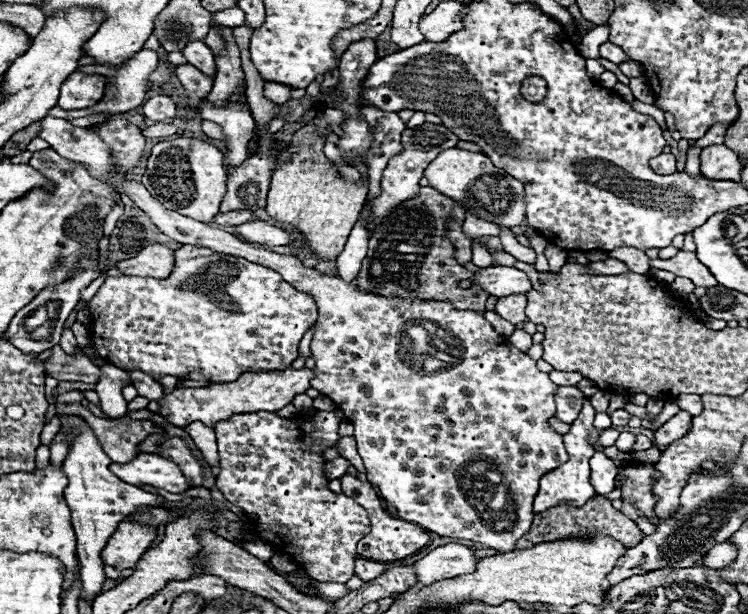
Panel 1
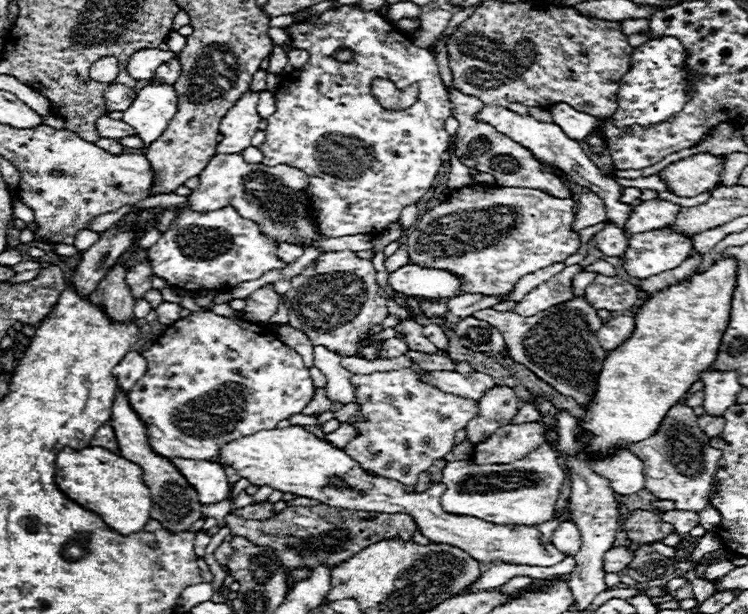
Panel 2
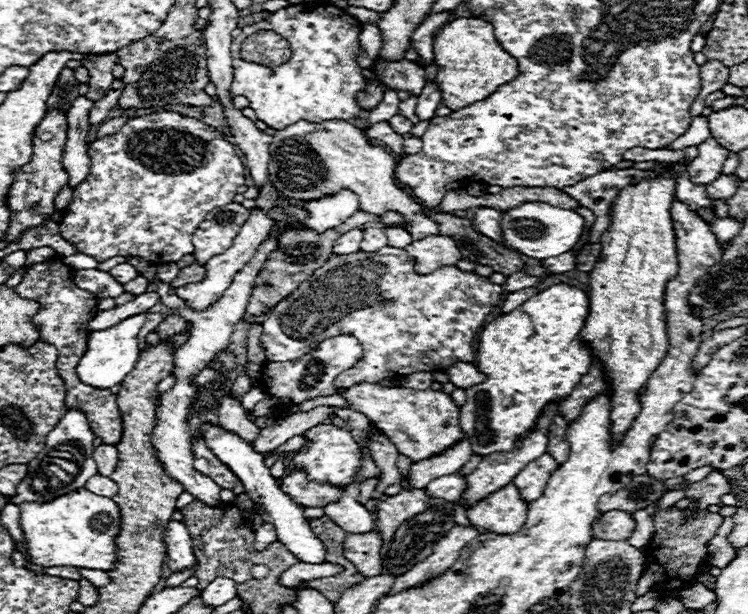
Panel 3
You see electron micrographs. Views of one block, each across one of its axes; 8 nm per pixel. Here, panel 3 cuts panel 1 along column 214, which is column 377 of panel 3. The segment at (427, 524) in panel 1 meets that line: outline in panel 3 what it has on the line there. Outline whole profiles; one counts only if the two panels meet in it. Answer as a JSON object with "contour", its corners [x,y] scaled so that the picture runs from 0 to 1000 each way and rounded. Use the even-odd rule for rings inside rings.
{"contour":[[[489,371],[487,388],[481,394],[481,407],[484,410],[505,410],[516,397],[519,397],[519,391],[513,381],[513,371]]]}

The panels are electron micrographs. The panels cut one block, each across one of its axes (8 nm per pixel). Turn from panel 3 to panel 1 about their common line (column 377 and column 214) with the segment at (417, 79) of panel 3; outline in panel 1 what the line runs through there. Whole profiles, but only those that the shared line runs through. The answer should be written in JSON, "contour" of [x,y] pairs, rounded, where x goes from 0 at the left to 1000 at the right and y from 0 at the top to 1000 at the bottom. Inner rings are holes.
{"contour":[[[270,65],[251,68],[251,72],[246,75],[243,88],[249,91],[251,104],[262,107],[267,117],[273,117],[273,121],[278,121],[278,124],[286,124],[286,121],[289,121],[286,88],[283,88],[283,81],[281,81]]]}

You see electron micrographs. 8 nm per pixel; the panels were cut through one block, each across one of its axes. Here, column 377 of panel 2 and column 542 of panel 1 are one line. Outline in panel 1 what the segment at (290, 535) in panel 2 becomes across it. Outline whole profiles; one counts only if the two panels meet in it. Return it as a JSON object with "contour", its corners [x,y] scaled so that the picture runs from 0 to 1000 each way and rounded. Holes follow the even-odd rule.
{"contour":[[[794,808],[789,811],[781,824],[759,824],[759,821],[751,821],[751,824],[741,824],[741,827],[733,827],[730,834],[722,834],[714,840],[714,850],[711,850],[711,860],[706,863],[706,870],[701,870],[690,893],[711,893],[722,883],[741,883],[741,879],[759,879],[759,876],[781,876],[786,879],[791,870],[813,870],[816,876],[824,876],[826,883],[834,886],[834,893],[845,893],[845,889],[853,889],[856,879],[861,876],[858,863],[850,857],[850,850],[840,847],[829,831],[818,827],[816,814],[807,811],[807,808]]]}

